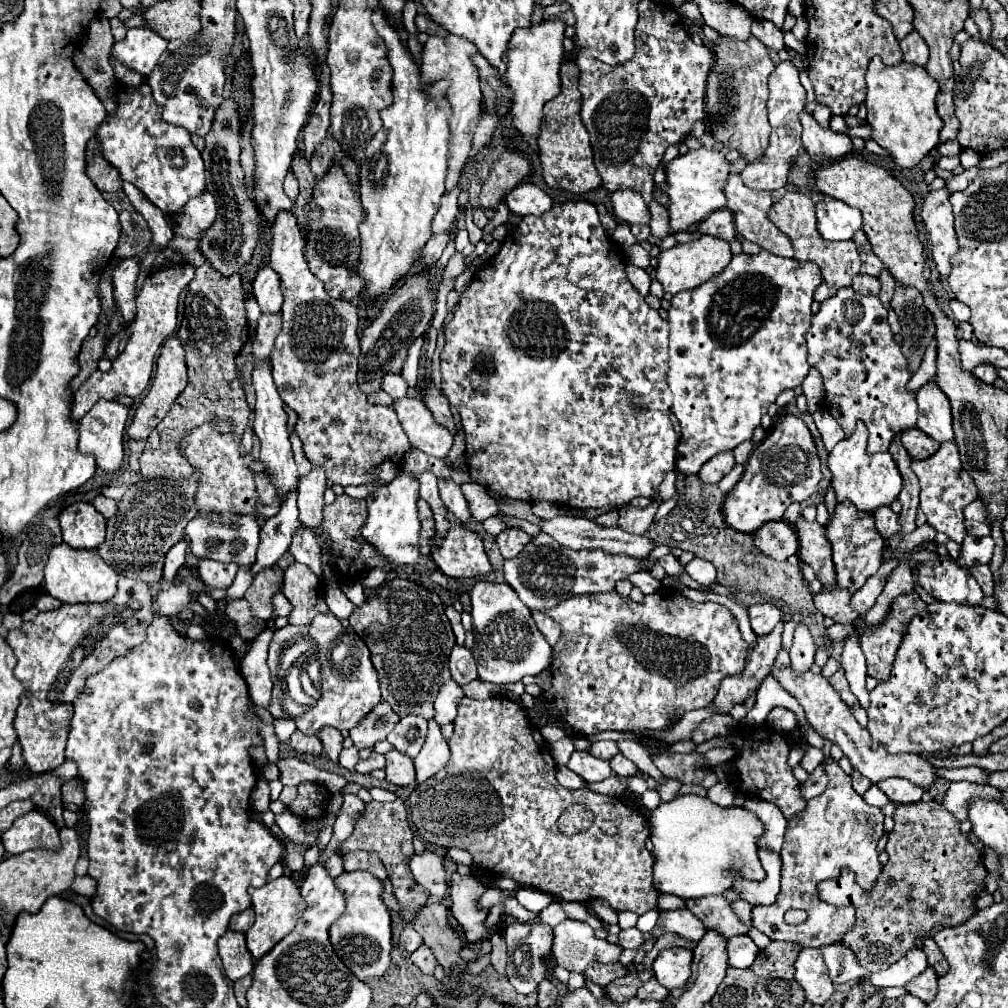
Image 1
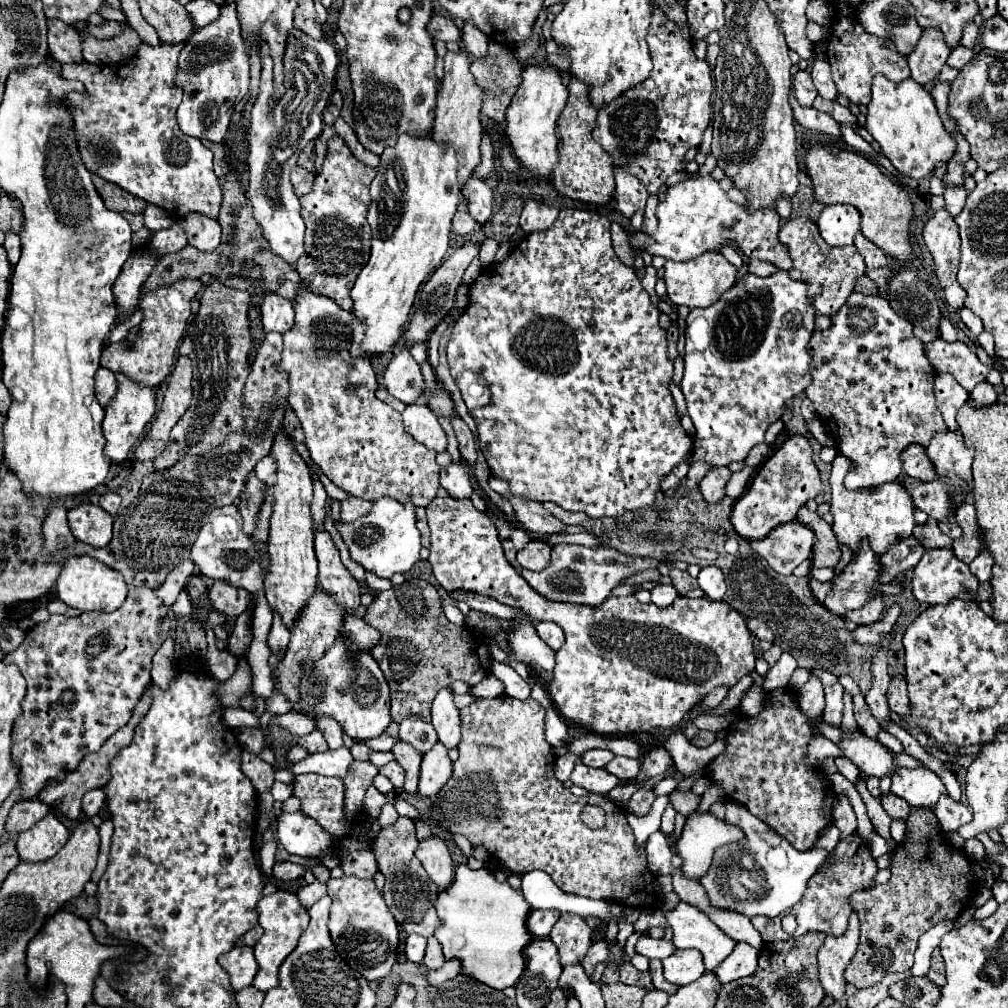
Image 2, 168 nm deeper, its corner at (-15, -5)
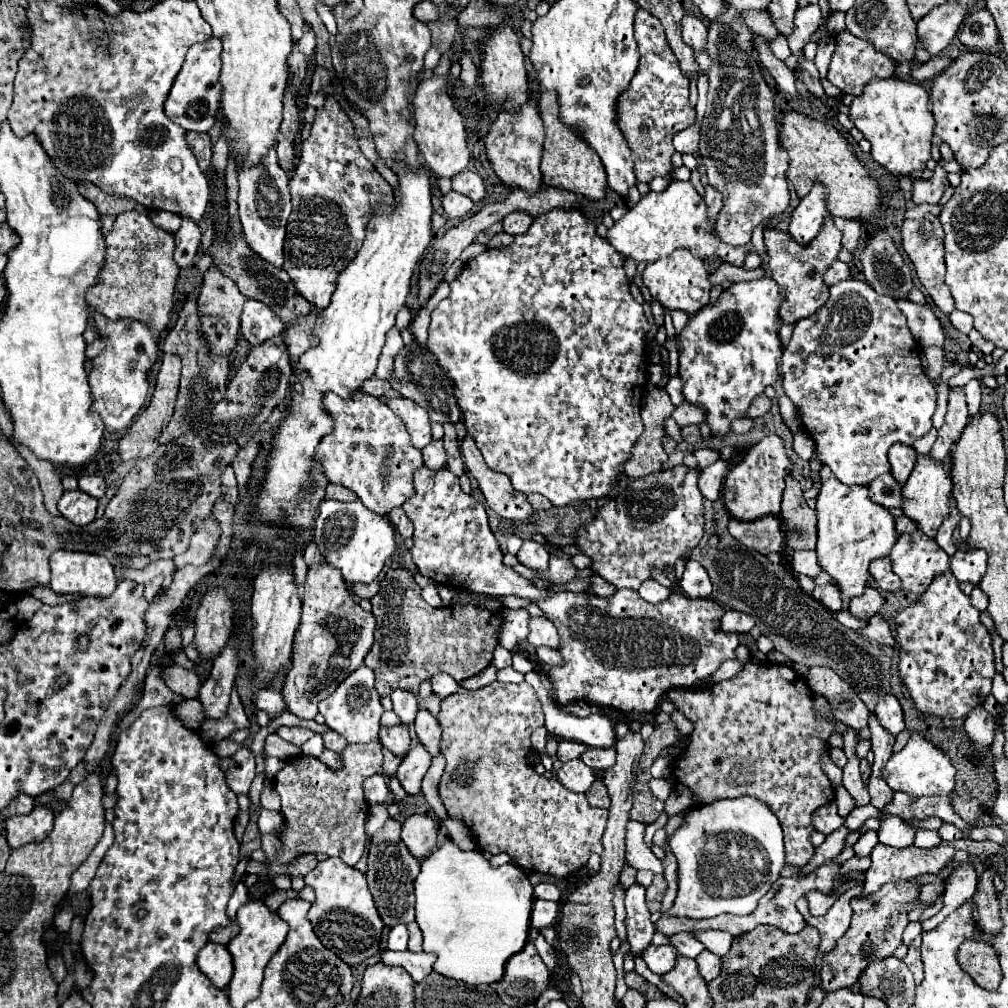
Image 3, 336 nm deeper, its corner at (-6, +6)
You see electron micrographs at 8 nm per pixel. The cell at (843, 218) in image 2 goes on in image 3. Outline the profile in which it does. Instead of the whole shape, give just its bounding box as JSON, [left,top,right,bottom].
[788,184,828,244]

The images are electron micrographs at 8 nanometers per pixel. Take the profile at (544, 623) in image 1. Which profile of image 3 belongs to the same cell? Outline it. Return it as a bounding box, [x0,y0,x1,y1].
[528,618,560,648]

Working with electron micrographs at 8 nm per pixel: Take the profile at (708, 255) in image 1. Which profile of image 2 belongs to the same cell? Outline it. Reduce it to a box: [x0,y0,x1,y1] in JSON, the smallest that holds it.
[665,251,739,307]

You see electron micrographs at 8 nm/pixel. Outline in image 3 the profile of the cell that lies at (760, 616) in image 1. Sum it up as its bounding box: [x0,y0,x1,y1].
[720,610,754,634]

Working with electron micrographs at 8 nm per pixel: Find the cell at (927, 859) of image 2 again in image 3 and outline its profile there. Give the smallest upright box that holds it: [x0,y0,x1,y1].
[820,880,920,992]

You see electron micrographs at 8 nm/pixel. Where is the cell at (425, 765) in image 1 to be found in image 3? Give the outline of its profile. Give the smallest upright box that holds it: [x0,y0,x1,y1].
[396,744,432,796]

